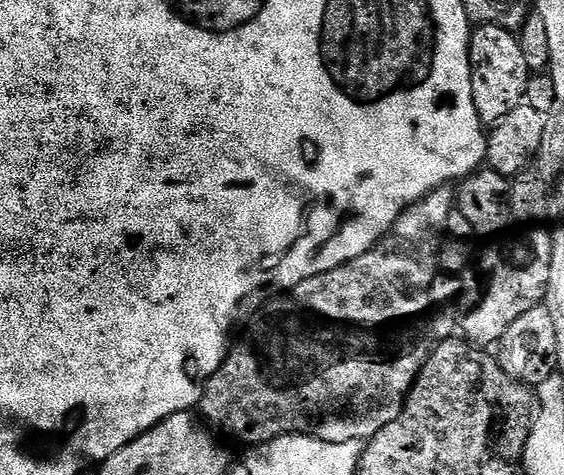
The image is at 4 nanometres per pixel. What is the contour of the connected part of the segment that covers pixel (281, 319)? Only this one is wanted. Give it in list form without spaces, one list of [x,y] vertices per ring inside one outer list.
[[[454,187],[434,188],[425,198],[421,198],[415,204],[410,204],[399,215],[394,226],[370,250],[361,254],[361,258],[353,258],[353,262],[345,262],[325,274],[317,274],[292,288],[282,298],[276,299],[274,301],[275,309],[272,312],[264,311],[262,313],[263,320],[256,319],[246,325],[248,328],[247,333],[243,336],[243,341],[240,344],[238,341],[228,351],[223,365],[203,385],[203,396],[198,403],[198,407],[203,408],[202,419],[216,429],[224,428],[225,431],[232,432],[241,443],[247,444],[246,446],[269,443],[278,436],[292,434],[312,436],[321,442],[333,442],[334,444],[337,442],[366,442],[372,436],[377,435],[382,428],[389,426],[389,422],[393,422],[393,418],[397,418],[401,414],[403,401],[411,392],[411,387],[414,386],[415,379],[418,378],[419,371],[423,368],[423,363],[427,361],[429,355],[429,343],[427,344],[429,332],[425,327],[423,311],[426,308],[428,311],[432,307],[431,287],[441,268],[440,249],[445,243],[446,222],[449,220],[450,212],[456,208],[457,192]]]

